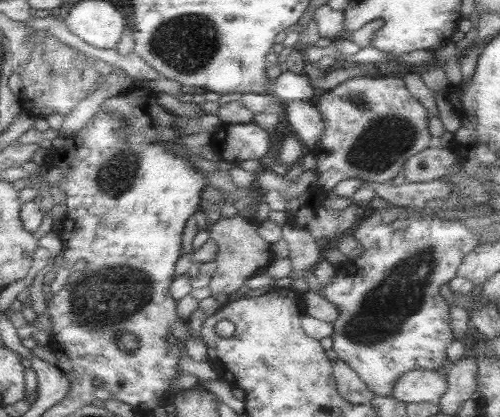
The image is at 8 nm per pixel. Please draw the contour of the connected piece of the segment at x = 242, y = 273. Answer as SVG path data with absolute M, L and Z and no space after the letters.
M237 213L232 217L221 217L217 220L211 228L209 239L218 245L218 253L214 259L217 271L213 273L209 283L211 296L237 292L239 288L243 288L248 283L249 279L259 271L267 269L267 266L277 259L272 252L271 244L261 239L258 227Z

